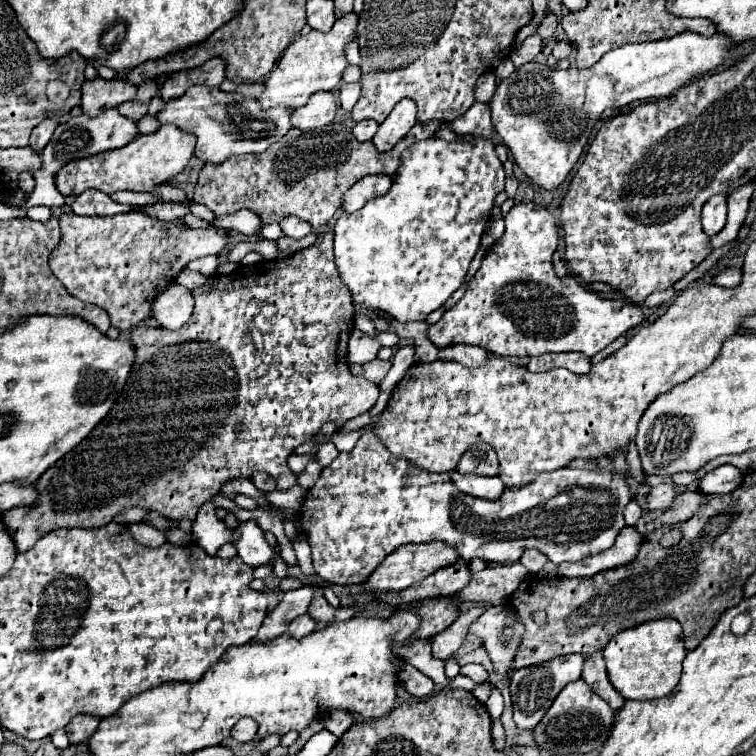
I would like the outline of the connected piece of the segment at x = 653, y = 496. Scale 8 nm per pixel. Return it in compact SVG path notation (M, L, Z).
M668 483L652 487L650 493L648 493L648 509L650 511L666 509L670 505L670 501L674 501L676 495L678 495L678 491L672 485L668 485Z

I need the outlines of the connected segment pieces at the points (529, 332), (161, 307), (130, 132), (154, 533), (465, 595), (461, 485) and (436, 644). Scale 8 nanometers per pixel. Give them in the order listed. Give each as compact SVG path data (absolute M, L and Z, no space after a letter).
M534 201L516 203L506 215L506 231L500 241L486 253L480 269L474 279L468 283L464 297L448 309L442 319L430 325L430 341L438 347L448 347L456 343L480 345L490 353L502 357L532 357L544 353L562 353L562 351L580 351L586 357L608 347L616 337L624 335L632 327L644 321L644 311L624 299L600 299L590 295L574 277L556 277L552 269L552 255L558 247L558 217L546 207L536 205Z
M170 283L154 301L152 301L152 317L160 327L180 329L192 315L194 297L192 293L180 285Z
M106 109L102 111L98 117L86 117L86 115L78 115L78 117L72 117L70 121L66 123L60 123L50 139L50 143L44 147L42 151L42 169L34 173L34 177L38 175L48 175L50 177L50 191L56 193L52 195L52 201L50 201L50 207L60 207L64 205L64 197L62 193L58 193L56 185L54 185L54 173L58 169L62 169L62 165L66 165L68 161L74 161L74 159L82 159L82 157L90 157L90 155L96 155L96 153L102 153L102 151L108 151L108 149L116 149L116 147L122 147L126 143L130 143L134 137L138 135L138 129L136 129L136 123L122 117L116 109Z
M142 521L140 523L130 523L128 529L130 529L134 541L138 541L144 547L158 547L158 545L166 543L166 535L160 529L148 525L148 523L142 523Z
M492 565L480 573L474 573L470 583L458 593L462 601L484 603L484 605L504 605L510 599L510 593L518 589L522 577L528 577L524 565Z
M456 469L448 473L454 481L454 487L460 489L466 495L472 497L484 497L484 499L498 499L504 491L504 485L500 477L482 477L482 475L462 475Z
M470 607L464 609L458 615L458 621L454 621L454 625L450 625L450 629L438 633L432 639L432 655L438 659L448 659L450 655L454 655L458 651L458 647L462 645L462 641L468 635L470 625L474 623L474 619L478 619L484 613L484 607Z

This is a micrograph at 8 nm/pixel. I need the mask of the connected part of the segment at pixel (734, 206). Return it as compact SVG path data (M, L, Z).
M746 183L746 185L738 187L736 191L732 191L732 193L728 195L728 223L724 225L724 229L722 229L718 235L710 237L712 249L722 247L722 245L726 245L728 241L736 239L736 235L738 235L744 219L746 219L748 201L750 201L752 191L754 191L754 183Z

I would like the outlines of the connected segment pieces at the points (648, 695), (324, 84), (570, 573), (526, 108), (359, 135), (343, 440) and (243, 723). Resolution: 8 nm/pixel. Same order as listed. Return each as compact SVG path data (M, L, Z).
M672 619L646 621L614 635L602 653L610 683L624 699L660 699L670 695L680 681L682 659L686 657L682 627Z
M348 13L346 17L336 19L334 27L328 33L310 31L306 37L298 37L296 41L292 41L292 45L276 61L268 81L264 83L262 93L256 97L260 101L260 109L266 111L278 105L288 107L288 109L298 109L306 105L308 97L314 91L322 91L322 89L332 91L342 81L342 73L348 65L344 57L344 45L354 39L356 23L358 23L358 15Z
M626 525L618 533L618 541L614 541L614 545L610 549L606 549L598 555L584 557L582 561L576 561L576 563L562 563L562 565L558 565L558 571L564 577L590 577L600 571L626 565L636 557L640 543L642 543L640 533L634 527Z
M686 31L660 41L612 49L588 69L562 71L540 63L524 63L512 77L496 85L490 99L492 123L518 167L540 187L556 189L580 159L592 127L608 107L672 95L694 77L714 71L736 47L734 39L720 31L710 37Z
M364 119L360 123L356 123L356 127L352 129L354 137L358 141L370 141L374 135L376 135L376 129L378 129L378 123L372 121L372 119Z
M351 431L346 435L334 435L332 443L338 447L338 451L350 451L358 443L358 437L360 437L359 431Z
M240 719L240 721L234 725L234 729L232 729L232 737L234 737L238 743L246 743L246 741L254 739L256 729L258 729L258 725L256 725L254 719Z

